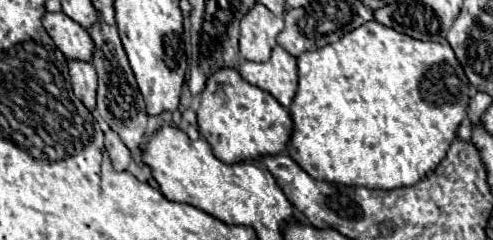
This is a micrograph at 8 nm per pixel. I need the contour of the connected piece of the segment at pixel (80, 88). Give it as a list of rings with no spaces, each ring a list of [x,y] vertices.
[[[67,60],[69,64],[69,76],[73,92],[83,104],[91,110],[95,108],[95,96],[97,96],[97,74],[89,62],[83,60]]]

